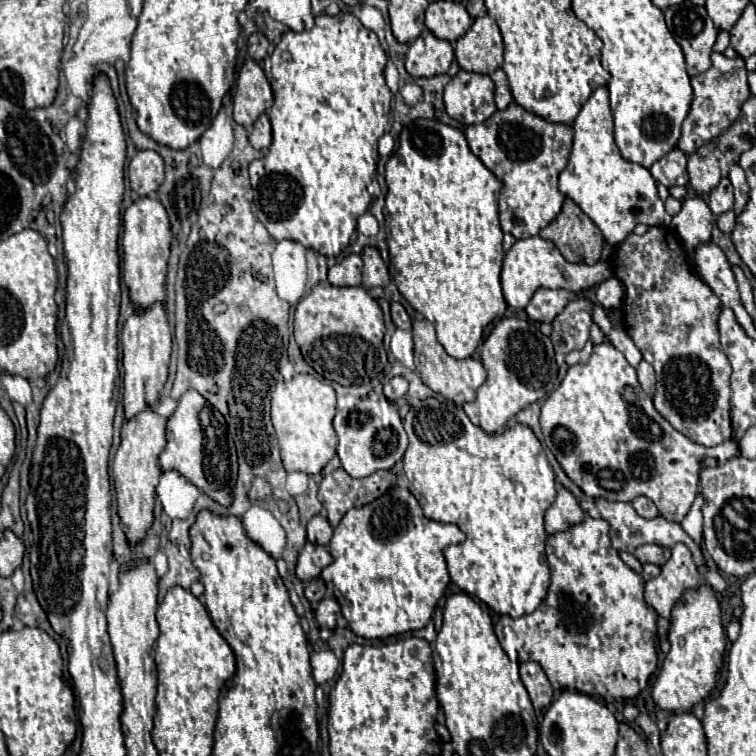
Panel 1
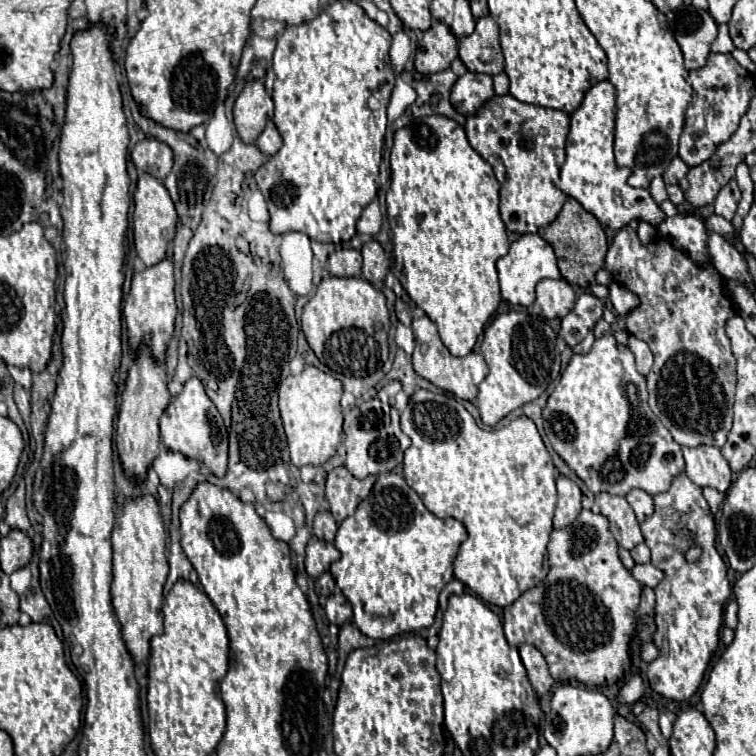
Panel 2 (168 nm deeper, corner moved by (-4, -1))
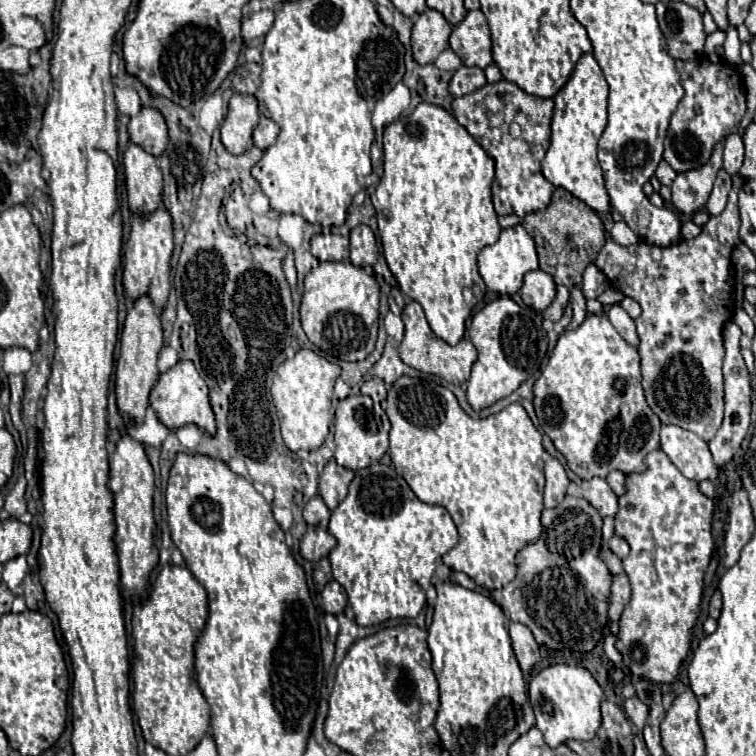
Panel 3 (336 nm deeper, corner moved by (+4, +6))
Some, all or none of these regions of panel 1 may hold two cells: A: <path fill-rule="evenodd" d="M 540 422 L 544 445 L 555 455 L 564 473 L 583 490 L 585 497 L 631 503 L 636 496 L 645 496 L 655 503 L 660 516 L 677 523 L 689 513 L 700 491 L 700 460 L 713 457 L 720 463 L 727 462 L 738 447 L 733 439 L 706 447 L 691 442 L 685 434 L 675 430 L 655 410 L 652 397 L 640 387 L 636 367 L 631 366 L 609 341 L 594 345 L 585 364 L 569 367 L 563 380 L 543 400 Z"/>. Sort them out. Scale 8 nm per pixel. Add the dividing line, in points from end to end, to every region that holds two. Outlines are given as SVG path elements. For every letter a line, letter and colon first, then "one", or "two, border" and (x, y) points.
A: one

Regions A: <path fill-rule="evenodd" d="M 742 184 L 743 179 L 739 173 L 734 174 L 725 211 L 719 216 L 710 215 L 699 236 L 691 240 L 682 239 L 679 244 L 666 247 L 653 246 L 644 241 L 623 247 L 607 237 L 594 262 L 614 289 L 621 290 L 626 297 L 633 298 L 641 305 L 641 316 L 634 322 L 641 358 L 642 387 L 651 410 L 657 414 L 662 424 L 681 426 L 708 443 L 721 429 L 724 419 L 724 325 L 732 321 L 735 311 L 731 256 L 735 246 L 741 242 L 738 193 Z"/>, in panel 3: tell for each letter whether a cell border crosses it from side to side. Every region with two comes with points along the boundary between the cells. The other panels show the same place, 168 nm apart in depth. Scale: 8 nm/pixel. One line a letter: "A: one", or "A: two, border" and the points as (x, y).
A: one

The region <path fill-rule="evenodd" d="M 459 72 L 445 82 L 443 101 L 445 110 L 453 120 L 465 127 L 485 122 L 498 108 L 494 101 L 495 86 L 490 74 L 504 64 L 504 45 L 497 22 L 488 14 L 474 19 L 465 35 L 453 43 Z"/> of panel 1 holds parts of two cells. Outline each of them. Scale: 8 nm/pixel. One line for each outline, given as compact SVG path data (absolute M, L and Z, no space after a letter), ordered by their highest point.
M488 14L474 19L465 35L453 43L460 69L493 74L504 64L504 45L497 22Z
M459 69L456 76L445 82L444 107L450 118L465 127L480 124L498 110L494 94L490 75Z

